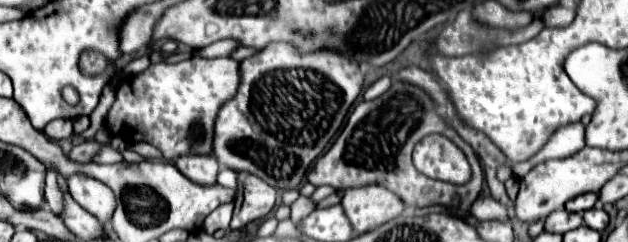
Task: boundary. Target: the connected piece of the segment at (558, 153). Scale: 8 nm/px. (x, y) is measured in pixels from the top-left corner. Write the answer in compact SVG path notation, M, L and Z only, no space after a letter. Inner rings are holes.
M582 123L566 125L566 127L558 129L552 135L552 139L544 145L544 149L538 155L534 155L528 161L516 163L514 165L514 175L520 177L518 173L522 169L526 169L526 163L534 163L534 167L536 167L538 163L544 163L548 159L564 159L564 157L570 157L572 153L578 153L582 147L584 147L584 125Z

